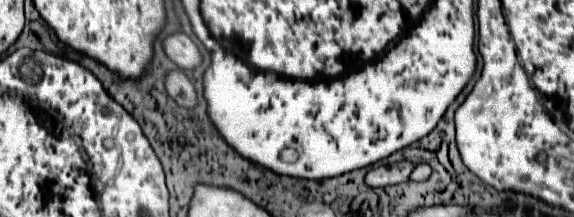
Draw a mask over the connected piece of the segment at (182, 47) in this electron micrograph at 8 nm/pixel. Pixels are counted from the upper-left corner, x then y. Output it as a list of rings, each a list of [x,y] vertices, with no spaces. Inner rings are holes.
[[[182,32],[172,34],[164,40],[164,50],[168,58],[178,64],[182,70],[194,70],[196,66],[202,64],[202,54],[198,46]]]

